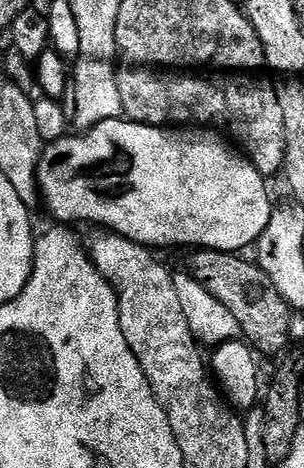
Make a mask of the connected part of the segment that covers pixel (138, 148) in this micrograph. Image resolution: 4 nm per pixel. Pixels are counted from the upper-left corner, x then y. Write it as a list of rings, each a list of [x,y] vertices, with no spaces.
[[[122,116],[120,118],[112,118],[111,120],[103,120],[99,124],[95,124],[90,130],[78,133],[76,135],[78,138],[73,138],[74,136],[66,136],[55,140],[54,142],[48,143],[41,151],[41,159],[37,165],[37,193],[39,195],[40,205],[43,207],[45,205],[45,210],[54,218],[54,223],[57,224],[73,224],[69,222],[94,222],[95,225],[101,226],[97,228],[104,228],[106,231],[112,232],[120,236],[121,238],[126,238],[132,242],[138,242],[141,246],[148,246],[150,248],[158,248],[157,246],[189,246],[188,248],[200,248],[202,250],[227,250],[230,252],[245,252],[245,249],[252,247],[256,244],[260,237],[263,236],[264,230],[268,226],[268,222],[272,218],[273,211],[275,209],[275,203],[269,199],[269,185],[270,183],[261,175],[255,168],[255,164],[251,164],[248,158],[241,153],[240,150],[234,148],[222,135],[218,134],[216,130],[211,130],[208,128],[169,128],[165,129],[159,126],[148,126],[142,122],[131,122],[128,118]]]

